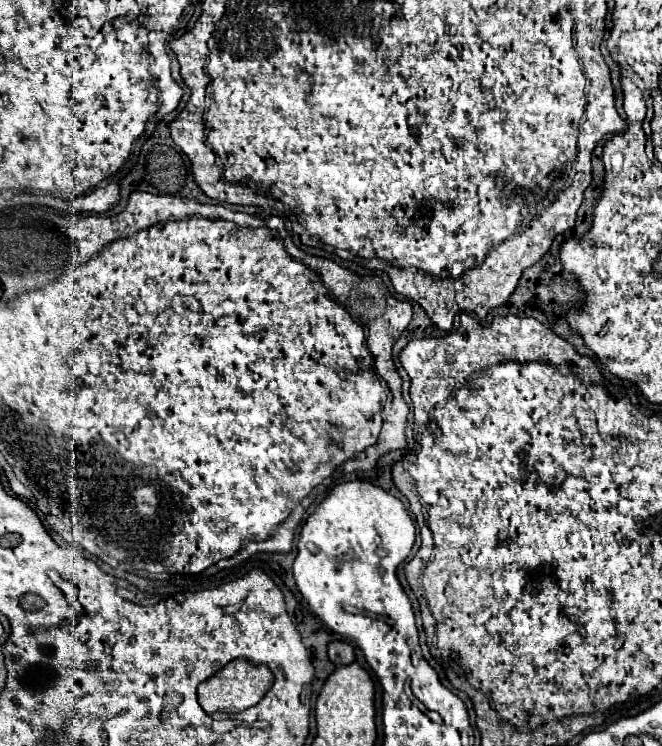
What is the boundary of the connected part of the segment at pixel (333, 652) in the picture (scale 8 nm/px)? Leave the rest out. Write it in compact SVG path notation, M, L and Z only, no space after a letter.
M330 642L328 644L328 658L340 666L340 664L350 664L354 662L354 650L346 642Z

